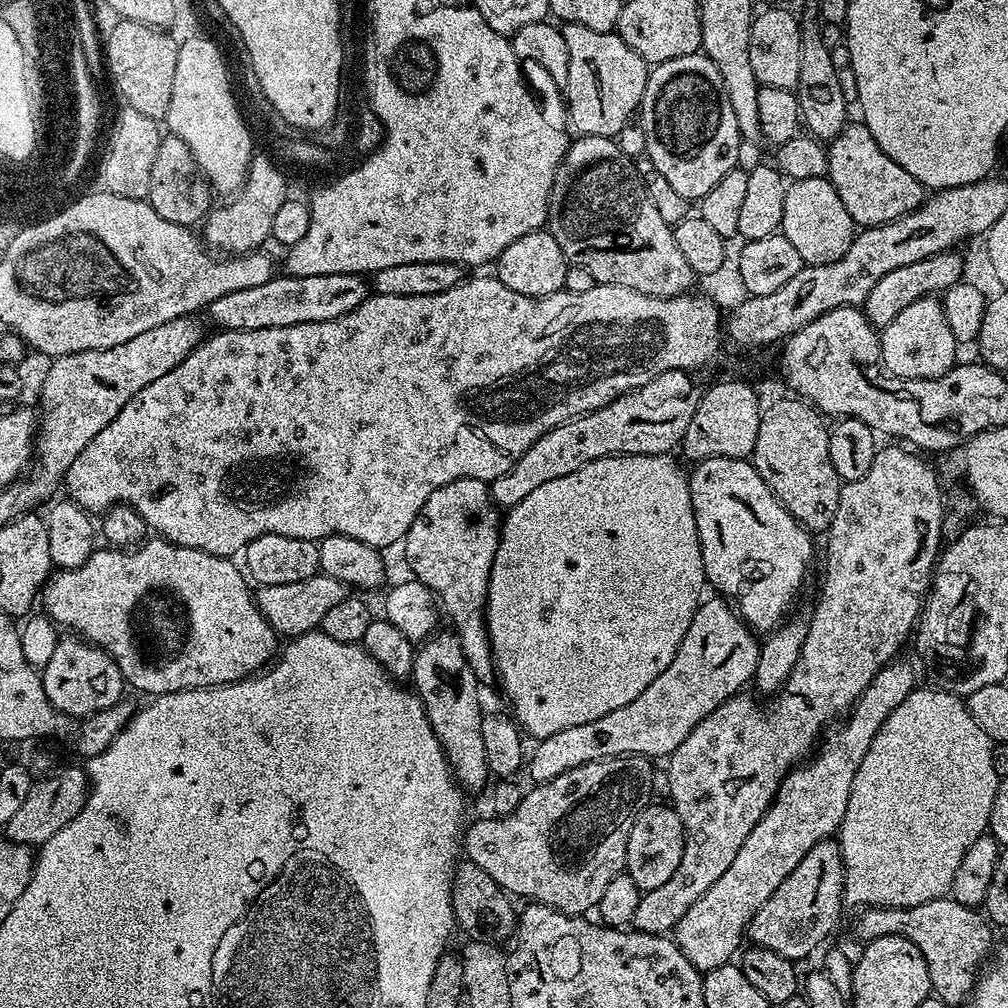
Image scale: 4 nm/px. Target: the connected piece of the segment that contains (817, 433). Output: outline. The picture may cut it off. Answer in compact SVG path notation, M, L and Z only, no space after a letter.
M799 398L788 399L792 400L776 400L769 408L767 405L761 411L758 438L754 442L754 450L750 459L758 470L758 474L762 474L762 482L770 486L770 490L776 495L778 502L786 506L788 513L809 532L824 534L834 522L834 510L838 510L842 483L840 476L834 470L834 462L830 462L830 442L828 441L830 428L825 417L811 404Z

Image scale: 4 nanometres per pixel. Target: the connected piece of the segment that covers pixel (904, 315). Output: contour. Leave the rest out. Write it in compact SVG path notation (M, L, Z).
M935 295L919 297L907 304L880 332L880 362L885 372L901 380L929 380L946 374L957 363L958 345L946 322L943 303Z

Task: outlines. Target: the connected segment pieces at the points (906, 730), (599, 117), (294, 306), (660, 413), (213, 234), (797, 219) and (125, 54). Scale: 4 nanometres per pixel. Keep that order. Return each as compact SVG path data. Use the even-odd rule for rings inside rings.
M917 686L882 722L882 730L874 734L874 742L870 742L870 750L866 750L866 758L862 758L862 766L858 766L858 774L854 774L854 786L850 786L850 802L846 802L846 814L840 820L838 843L844 859L844 904L853 904L856 910L865 908L909 908L922 906L922 902L943 900L952 891L954 873L966 855L966 850L988 832L990 806L994 806L994 790L997 782L996 758L992 740L984 733L982 726L974 722L968 713L967 703L960 700L952 692L944 688L923 688Z
M564 24L562 28L566 38L566 54L570 54L570 70L563 87L566 93L568 124L581 136L607 136L615 138L620 135L622 126L626 126L639 109L642 94L646 90L650 65L642 59L626 42L622 42L619 34L602 30L586 30L586 26Z
M276 274L262 286L250 286L234 294L218 298L206 309L206 315L220 330L245 332L278 326L298 326L336 320L342 314L350 314L370 295L370 284L363 275L318 274L317 276L290 276Z
M673 373L658 374L658 378L646 382L646 386L637 388L634 392L627 392L624 396L618 397L617 400L611 400L598 410L575 416L573 420L554 426L554 430L542 434L542 438L538 438L538 442L534 442L530 446L530 450L526 450L526 454L522 454L522 458L518 458L514 467L506 470L506 474L502 474L497 480L491 481L492 503L504 510L513 508L518 502L522 502L522 498L526 498L526 494L538 490L538 486L542 486L542 482L551 482L553 478L562 478L562 474L574 474L574 470L578 470L582 466L586 466L586 462L594 462L598 458L663 456L671 453L673 451L671 448L675 444L677 447L681 443L686 434L686 426L690 426L690 418L696 409L695 399L687 400L684 396L676 396L672 400L672 380L674 380Z
M253 155L248 164L248 179L245 180L244 187L229 199L232 201L225 208L213 207L208 213L202 239L209 249L221 248L221 253L224 254L254 252L263 245L260 243L264 239L267 241L271 237L274 214L278 214L282 202L289 199L290 192L280 173L281 165L271 155L263 155Z
M802 178L791 181L786 187L786 206L782 206L780 232L798 250L805 265L834 262L850 250L850 242L858 231L852 223L838 190L834 190L827 178Z
M120 18L113 28L108 29L102 44L109 54L107 75L115 91L120 91L123 103L157 122L163 121L168 115L170 89L174 86L174 66L178 66L177 41L172 41L166 33L142 22Z

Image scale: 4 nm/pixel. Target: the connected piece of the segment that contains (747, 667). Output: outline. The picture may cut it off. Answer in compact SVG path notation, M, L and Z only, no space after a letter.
M705 599L701 602L694 618L690 618L690 627L686 630L686 638L682 638L682 646L678 646L678 654L674 654L674 662L670 662L670 666L666 666L666 670L662 670L662 674L658 674L658 678L654 678L654 682L650 682L650 686L646 686L646 690L642 690L642 694L638 694L638 698L634 698L634 702L626 702L626 706L622 706L618 710L610 710L610 714L602 714L602 718L594 718L594 722L582 722L582 726L570 726L570 730L558 730L558 734L550 734L545 740L539 741L533 752L531 749L526 760L526 772L533 776L533 781L536 784L545 784L548 780L558 778L558 774L566 774L566 770L574 770L586 762L598 762L611 756L647 756L649 758L661 756L661 758L667 758L672 755L674 750L678 750L678 746L682 746L682 742L686 742L686 734L690 734L690 730L694 730L694 726L698 726L698 722L702 722L702 718L706 718L706 714L718 710L718 706L730 699L731 696L741 695L747 689L744 687L747 684L749 687L753 683L760 657L761 641L758 639L757 633L752 631L747 621L740 616L740 613L727 599L715 599Z

